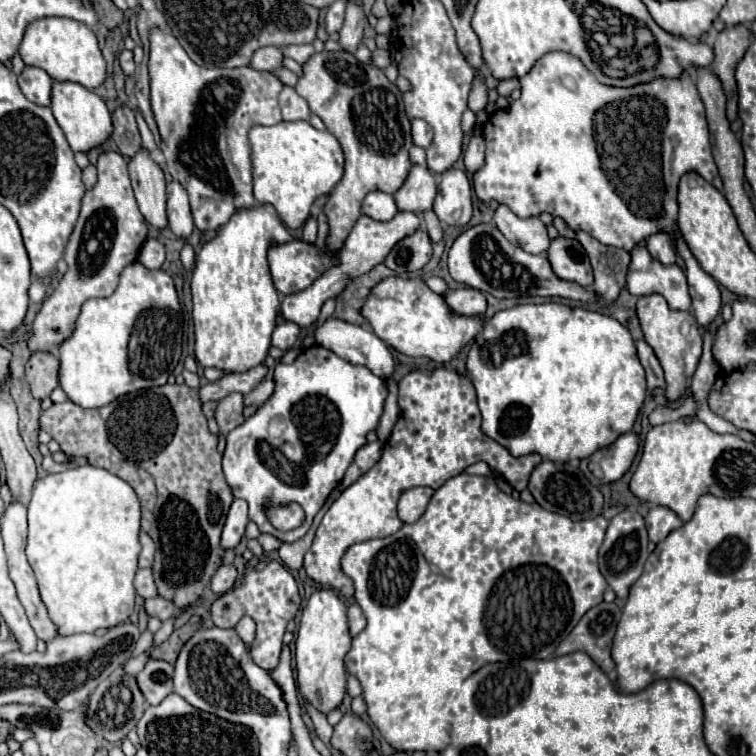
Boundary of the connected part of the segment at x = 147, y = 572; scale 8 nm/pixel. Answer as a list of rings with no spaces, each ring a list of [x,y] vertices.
[[[139,569],[139,571],[137,571],[135,591],[137,591],[137,595],[141,595],[143,599],[157,597],[157,587],[155,587],[155,583],[153,583],[151,569]]]

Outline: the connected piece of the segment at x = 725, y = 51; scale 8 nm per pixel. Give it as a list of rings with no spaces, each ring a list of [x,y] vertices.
[[[745,25],[727,27],[717,35],[713,45],[715,59],[711,63],[711,71],[719,77],[723,91],[727,95],[727,118],[733,121],[737,117],[737,83],[735,83],[735,67],[739,59],[743,59],[747,47],[751,45],[751,33]]]

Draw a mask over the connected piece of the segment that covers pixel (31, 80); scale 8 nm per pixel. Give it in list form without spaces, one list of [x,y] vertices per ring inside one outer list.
[[[25,67],[23,73],[19,75],[19,87],[23,91],[23,95],[43,107],[51,105],[51,87],[53,81],[51,77],[37,67]]]

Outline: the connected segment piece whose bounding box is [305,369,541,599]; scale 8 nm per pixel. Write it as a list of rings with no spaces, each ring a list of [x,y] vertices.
[[[435,369],[431,375],[413,371],[399,381],[401,417],[385,443],[381,459],[329,507],[305,555],[305,571],[315,583],[337,591],[343,599],[353,597],[353,583],[339,567],[345,549],[353,543],[399,531],[403,523],[397,517],[397,499],[411,487],[439,489],[447,479],[463,473],[469,465],[485,461],[519,493],[527,489],[531,471],[541,463],[541,457],[537,453],[511,457],[505,447],[489,439],[481,431],[481,413],[475,397],[471,381],[451,369]]]

